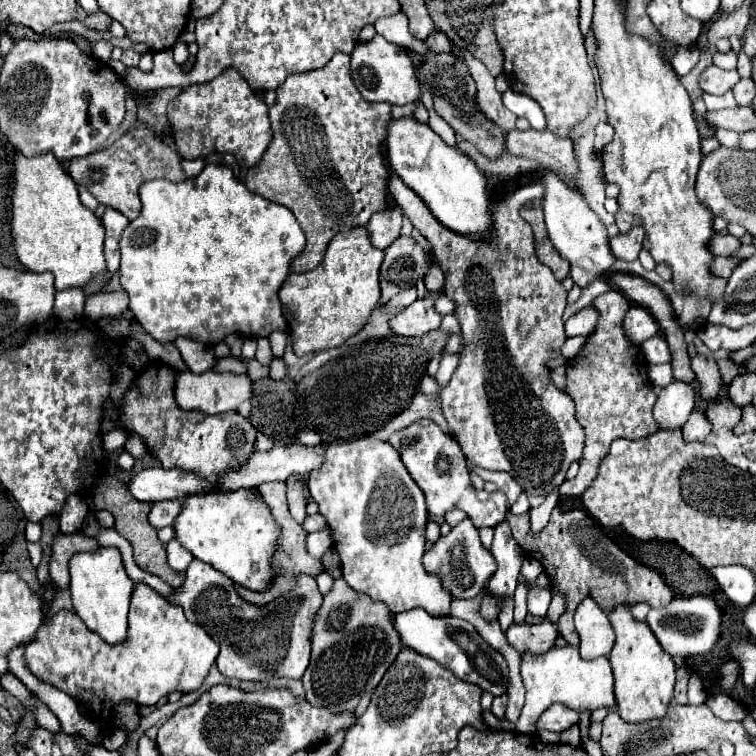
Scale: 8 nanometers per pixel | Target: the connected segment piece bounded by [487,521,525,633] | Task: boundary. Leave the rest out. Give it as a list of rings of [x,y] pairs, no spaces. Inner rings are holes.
[[[505,521],[499,523],[499,527],[495,527],[493,545],[489,551],[497,563],[497,571],[495,575],[491,575],[487,587],[491,587],[493,595],[505,597],[503,611],[499,613],[499,625],[501,631],[507,633],[507,627],[511,627],[513,623],[513,591],[519,581],[519,569],[525,559],[525,553],[513,539],[511,527]]]

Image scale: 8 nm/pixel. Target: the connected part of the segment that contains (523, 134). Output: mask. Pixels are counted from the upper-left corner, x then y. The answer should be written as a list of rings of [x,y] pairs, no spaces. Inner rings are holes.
[[[513,129],[507,133],[507,151],[519,157],[527,157],[539,161],[541,167],[559,175],[569,187],[581,189],[577,181],[577,159],[573,155],[571,139],[563,139],[553,135],[551,131],[519,131]]]

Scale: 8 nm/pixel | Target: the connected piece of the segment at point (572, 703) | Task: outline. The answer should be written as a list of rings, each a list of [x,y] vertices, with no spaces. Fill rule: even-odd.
[[[553,647],[545,655],[533,657],[523,655],[521,663],[521,677],[525,685],[525,707],[521,711],[519,721],[515,723],[515,731],[519,733],[531,733],[535,721],[539,715],[551,707],[553,703],[561,703],[565,707],[571,707],[573,711],[595,711],[599,707],[613,709],[615,707],[615,695],[613,695],[613,673],[607,657],[585,661],[579,657],[577,647]]]

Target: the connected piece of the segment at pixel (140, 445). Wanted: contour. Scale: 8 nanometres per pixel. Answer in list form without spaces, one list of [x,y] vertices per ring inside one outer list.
[[[131,435],[127,439],[124,449],[129,452],[135,459],[141,458],[147,452],[147,446],[143,442],[132,442],[137,435]]]

